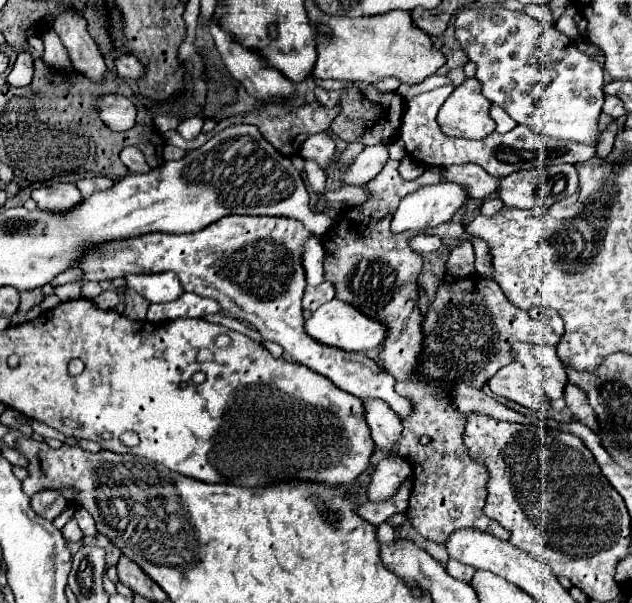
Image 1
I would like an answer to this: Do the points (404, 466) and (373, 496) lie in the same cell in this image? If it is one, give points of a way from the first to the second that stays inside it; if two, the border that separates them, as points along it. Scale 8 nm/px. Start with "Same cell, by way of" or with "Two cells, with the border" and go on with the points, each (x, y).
Same cell, by way of (384, 474)

